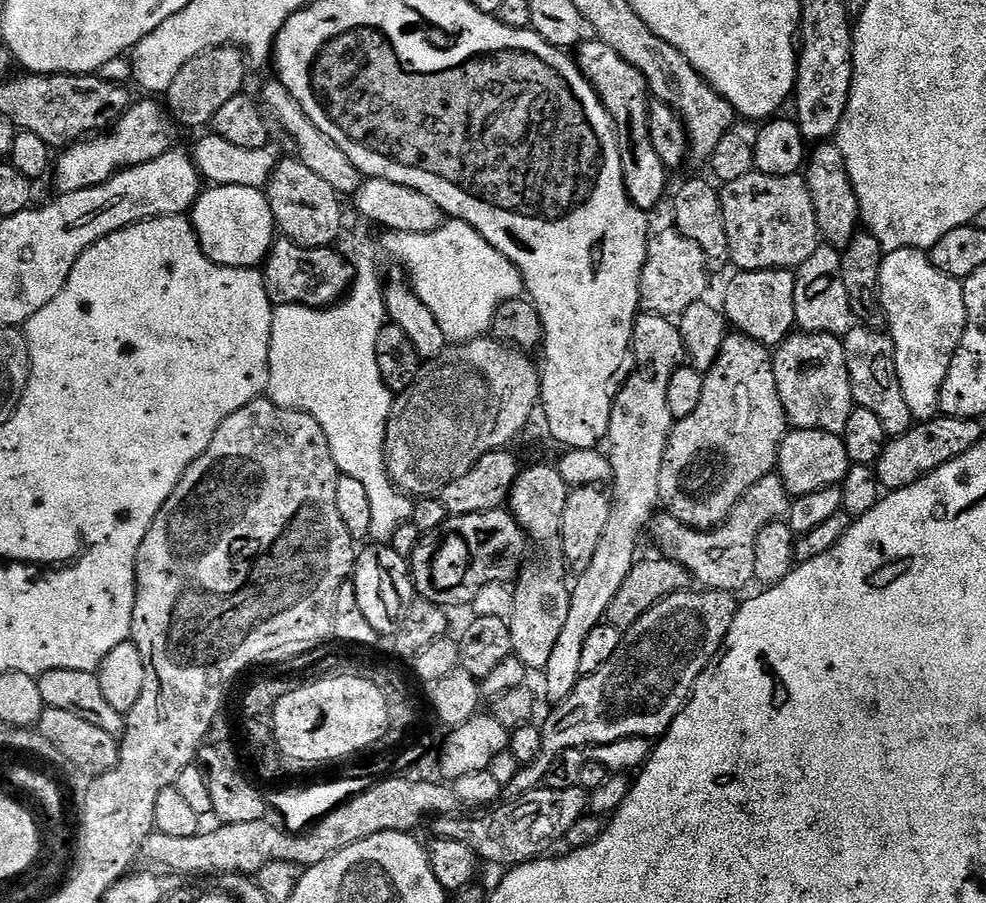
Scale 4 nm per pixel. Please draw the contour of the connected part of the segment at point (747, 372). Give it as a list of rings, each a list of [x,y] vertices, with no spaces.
[[[739,334],[728,335],[722,342],[722,350],[714,362],[714,366],[704,373],[702,399],[698,401],[698,407],[695,408],[694,414],[690,414],[690,418],[682,418],[673,423],[672,433],[668,436],[668,449],[662,458],[662,474],[658,478],[658,486],[660,487],[660,504],[663,507],[668,507],[665,508],[667,515],[672,516],[678,522],[701,530],[719,528],[732,513],[734,506],[746,494],[746,490],[750,490],[750,486],[754,486],[754,482],[758,482],[758,478],[766,478],[776,472],[776,459],[778,458],[780,443],[784,441],[784,435],[790,431],[790,425],[786,410],[782,406],[782,398],[778,394],[778,382],[774,382],[772,357],[773,353],[769,349],[765,348],[763,344],[754,342],[750,337]]]

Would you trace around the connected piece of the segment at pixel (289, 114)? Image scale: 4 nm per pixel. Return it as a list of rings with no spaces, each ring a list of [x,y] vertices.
[[[272,78],[265,86],[262,104],[274,124],[276,119],[277,126],[292,139],[292,144],[296,147],[295,155],[301,162],[310,166],[310,170],[314,170],[318,178],[323,178],[328,185],[334,186],[334,190],[339,192],[341,197],[355,197],[362,183],[360,171],[356,169],[354,162],[350,162],[350,158],[346,158],[346,154],[342,154],[342,150],[338,150],[338,146],[334,146],[334,142],[330,142],[330,138],[326,138],[326,134],[322,134],[322,130],[318,130],[318,126],[314,126],[314,122],[310,122],[310,118],[306,118],[302,106],[294,102],[294,96],[286,90],[286,86],[282,86],[279,78]]]

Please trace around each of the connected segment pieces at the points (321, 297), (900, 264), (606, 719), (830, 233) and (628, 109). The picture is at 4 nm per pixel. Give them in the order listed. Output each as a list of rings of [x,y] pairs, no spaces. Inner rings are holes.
[[[277,239],[263,265],[264,285],[273,305],[301,304],[307,308],[327,308],[351,289],[354,268],[336,253],[335,247],[303,248],[292,240]]]
[[[903,248],[885,255],[880,271],[880,307],[884,309],[888,323],[886,331],[892,337],[898,382],[902,386],[902,398],[910,406],[913,421],[935,420],[940,412],[942,382],[950,370],[950,362],[962,342],[966,330],[966,298],[961,281],[942,274],[932,265],[929,253],[918,248]]]
[[[692,591],[670,594],[646,610],[646,614],[642,614],[642,618],[638,618],[638,622],[634,622],[634,626],[623,633],[618,650],[614,650],[614,658],[610,658],[610,662],[606,662],[606,666],[602,666],[602,670],[593,676],[581,676],[570,695],[561,704],[555,705],[552,711],[556,712],[550,713],[548,721],[542,724],[544,737],[541,756],[514,774],[514,782],[506,785],[509,797],[515,798],[541,787],[544,775],[550,770],[550,762],[558,758],[562,750],[587,749],[589,746],[609,744],[626,738],[659,738],[667,732],[676,715],[688,703],[700,675],[708,671],[713,661],[719,657],[738,607],[737,597],[731,592]]]
[[[834,142],[819,145],[816,153],[806,160],[806,179],[810,198],[814,202],[814,214],[820,227],[820,235],[831,247],[843,250],[861,227],[860,207],[854,194],[854,186],[850,182],[850,174],[846,170],[846,162],[842,158],[842,150]]]
[[[599,38],[580,45],[578,49],[580,73],[592,84],[592,89],[599,94],[600,101],[606,106],[612,123],[616,125],[616,138],[620,142],[620,157],[624,163],[624,185],[634,206],[641,208],[645,214],[652,211],[664,200],[664,191],[668,188],[669,169],[654,154],[654,146],[648,137],[648,105],[650,93],[644,75],[618,50],[614,50]]]

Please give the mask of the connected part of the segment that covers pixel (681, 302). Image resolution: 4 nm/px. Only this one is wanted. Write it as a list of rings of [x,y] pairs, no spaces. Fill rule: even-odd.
[[[668,226],[653,235],[648,242],[648,253],[640,283],[640,312],[650,316],[679,318],[690,306],[701,303],[708,292],[710,261],[698,242],[690,242],[675,227]]]

